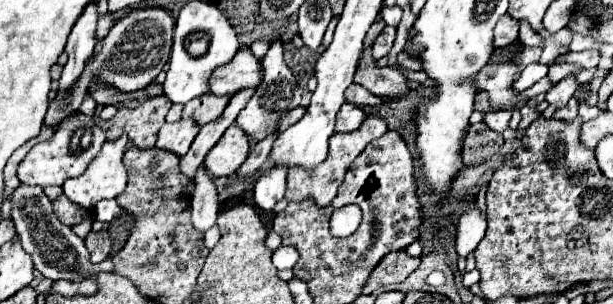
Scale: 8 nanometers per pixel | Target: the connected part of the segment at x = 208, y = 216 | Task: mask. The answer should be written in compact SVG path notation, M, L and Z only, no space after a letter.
M205 166L197 170L197 178L193 178L193 182L195 190L191 194L191 220L195 230L207 232L215 224L219 212L217 186L213 182L213 176L209 176L209 172L205 170Z

